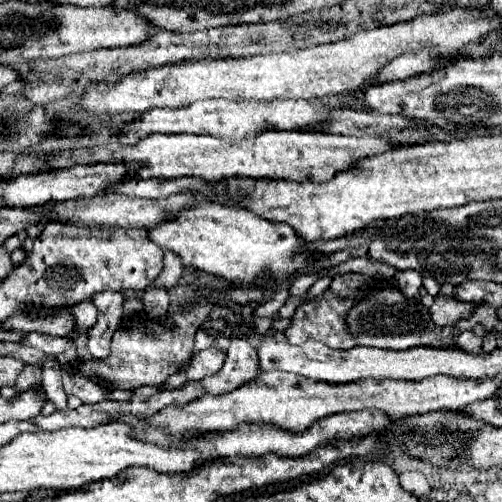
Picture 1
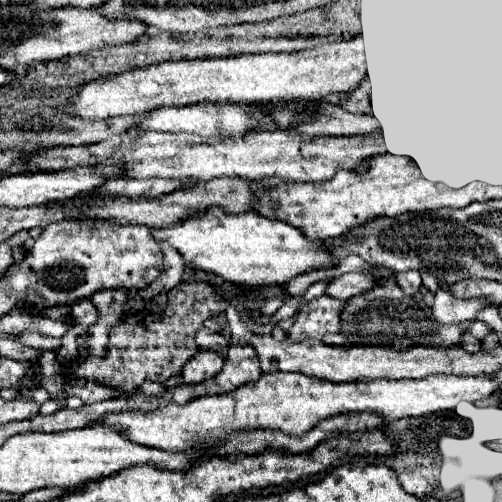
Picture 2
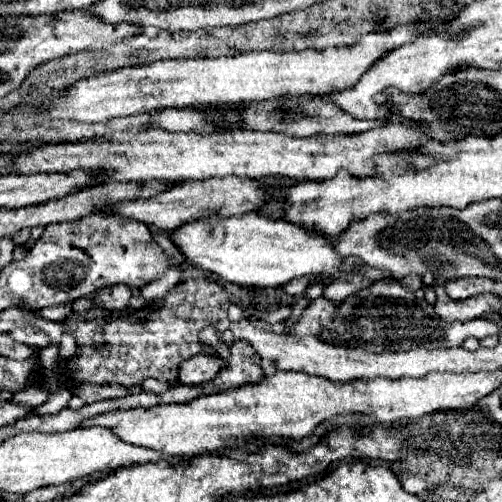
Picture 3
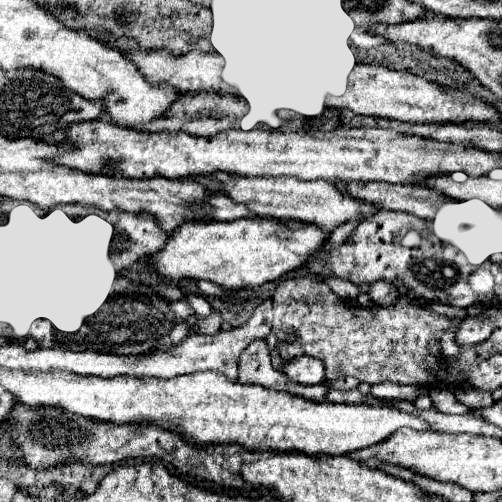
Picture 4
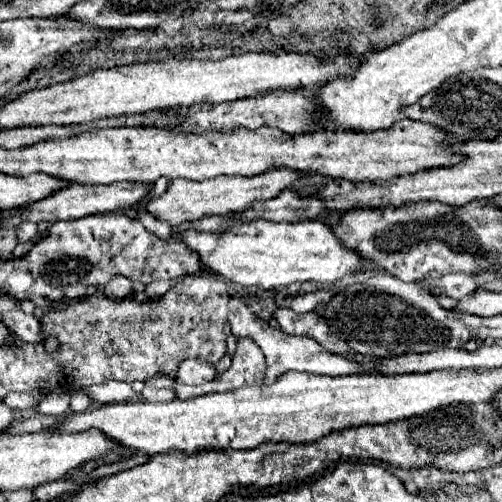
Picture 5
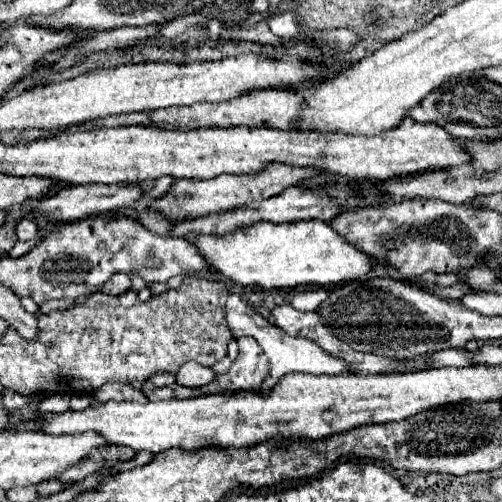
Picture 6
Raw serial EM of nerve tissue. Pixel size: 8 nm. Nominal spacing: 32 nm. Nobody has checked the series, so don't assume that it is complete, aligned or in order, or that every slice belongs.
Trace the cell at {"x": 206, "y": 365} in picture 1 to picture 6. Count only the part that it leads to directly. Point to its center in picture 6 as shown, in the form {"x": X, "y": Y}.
{"x": 191, "y": 374}

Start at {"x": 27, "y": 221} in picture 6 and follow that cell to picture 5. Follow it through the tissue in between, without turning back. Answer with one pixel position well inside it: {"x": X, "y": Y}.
{"x": 27, "y": 232}

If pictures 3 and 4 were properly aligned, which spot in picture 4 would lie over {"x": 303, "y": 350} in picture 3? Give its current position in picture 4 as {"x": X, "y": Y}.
{"x": 198, "y": 350}

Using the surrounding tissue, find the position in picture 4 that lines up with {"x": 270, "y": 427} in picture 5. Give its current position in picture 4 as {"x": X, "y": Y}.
{"x": 231, "y": 427}

